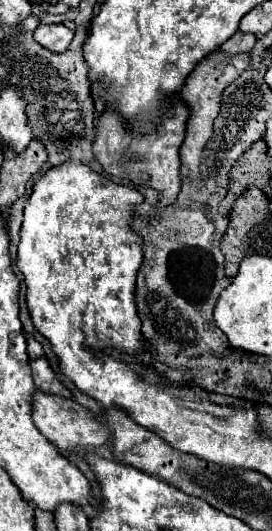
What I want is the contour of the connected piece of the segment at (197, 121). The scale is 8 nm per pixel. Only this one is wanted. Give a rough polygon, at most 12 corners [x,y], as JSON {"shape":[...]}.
{"shape":[[207,55],[181,99],[189,109],[181,173],[201,181],[201,155],[213,137],[221,93],[249,55]]}

